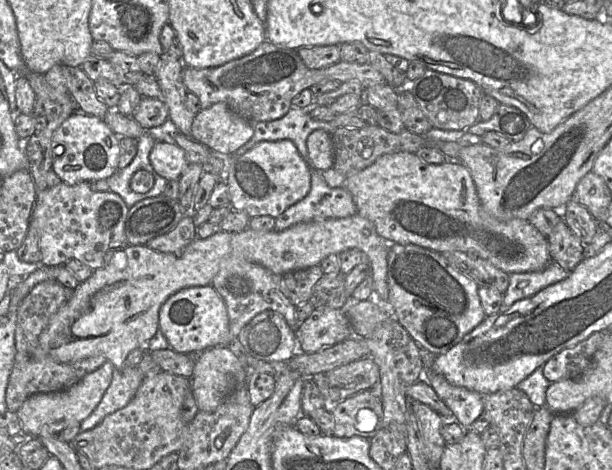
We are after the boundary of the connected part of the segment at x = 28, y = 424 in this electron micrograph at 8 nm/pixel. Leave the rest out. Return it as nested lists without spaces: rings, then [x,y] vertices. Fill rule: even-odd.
[[[106,361],[97,370],[85,375],[80,381],[68,389],[53,393],[36,393],[28,397],[17,410],[21,422],[22,433],[27,437],[58,435],[65,428],[79,425],[98,406],[109,387],[114,366]]]

